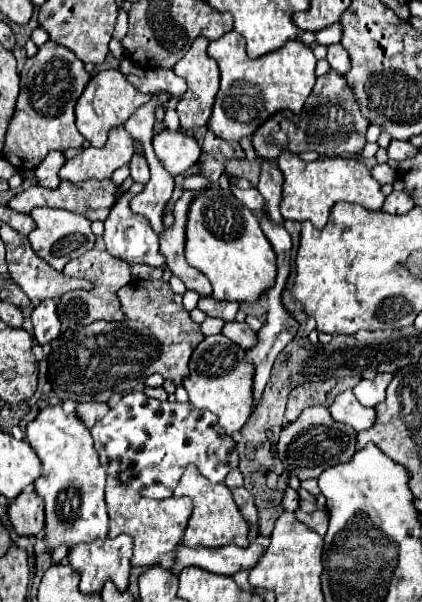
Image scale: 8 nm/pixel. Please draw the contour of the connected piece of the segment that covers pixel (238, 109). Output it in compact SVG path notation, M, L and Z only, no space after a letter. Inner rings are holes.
M229 32L219 40L213 40L207 52L215 58L221 70L221 88L217 92L207 128L225 140L239 142L243 136L251 136L261 122L279 110L291 110L295 114L301 112L315 86L317 58L301 40L289 40L285 46L281 46L281 50L251 60L245 54L245 40L237 32Z

